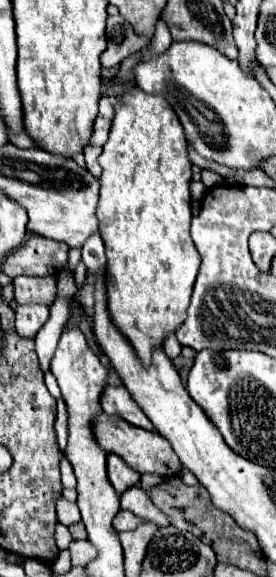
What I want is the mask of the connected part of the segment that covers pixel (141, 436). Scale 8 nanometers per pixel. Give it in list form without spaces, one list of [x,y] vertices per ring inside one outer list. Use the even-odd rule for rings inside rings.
[[[100,413],[98,419],[94,421],[94,435],[106,453],[120,455],[132,469],[136,469],[140,473],[154,473],[160,477],[172,477],[172,475],[178,475],[184,467],[180,463],[178,455],[174,453],[172,445],[168,443],[168,439],[164,439],[162,435],[158,435],[154,431],[134,427],[120,417],[110,417],[106,413]]]

